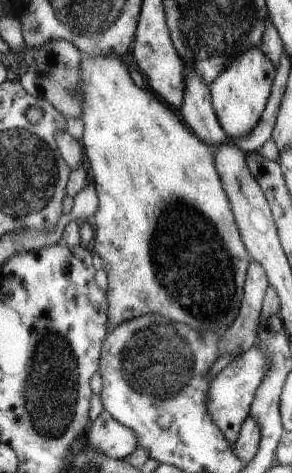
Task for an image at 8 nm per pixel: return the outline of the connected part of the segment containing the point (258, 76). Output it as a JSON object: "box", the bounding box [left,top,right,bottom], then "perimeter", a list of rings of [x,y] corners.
{"box":[210,46,276,137],"perimeter":[[[259,46],[250,47],[226,65],[226,69],[210,83],[214,111],[229,137],[244,137],[258,125],[271,93],[276,69],[272,59]]]}

